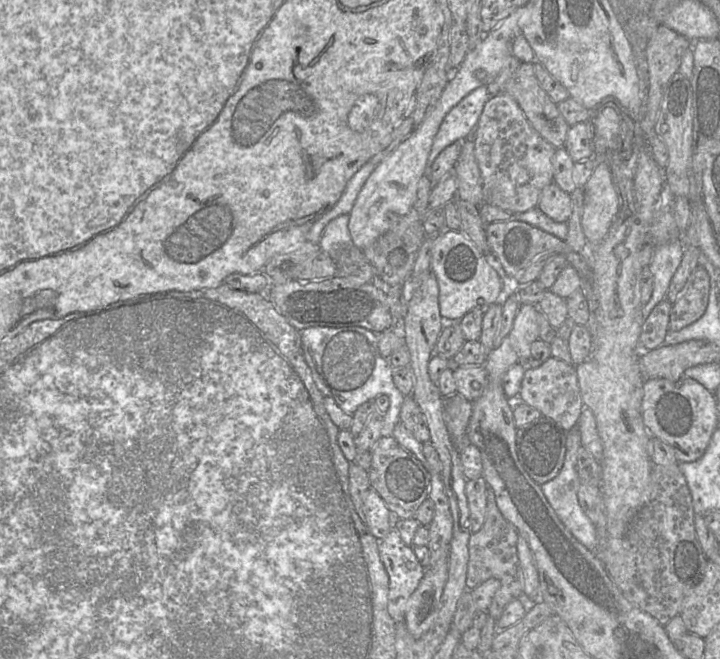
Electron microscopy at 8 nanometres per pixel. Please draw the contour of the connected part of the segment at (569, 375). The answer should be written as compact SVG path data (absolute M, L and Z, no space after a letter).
M551 357L538 367L526 369L518 394L523 403L556 421L567 431L577 426L584 409L575 367L572 363Z

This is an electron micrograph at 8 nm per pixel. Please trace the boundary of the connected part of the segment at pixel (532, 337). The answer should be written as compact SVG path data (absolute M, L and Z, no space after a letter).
M522 304L509 333L510 344L520 358L528 358L531 344L538 339L538 309L534 305Z

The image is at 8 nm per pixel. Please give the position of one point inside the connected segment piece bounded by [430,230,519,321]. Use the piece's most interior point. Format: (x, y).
(466, 281)

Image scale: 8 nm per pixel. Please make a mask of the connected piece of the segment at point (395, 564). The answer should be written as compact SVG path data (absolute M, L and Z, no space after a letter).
M397 530L379 539L379 554L389 578L389 614L396 622L403 621L408 600L423 579L426 568Z

